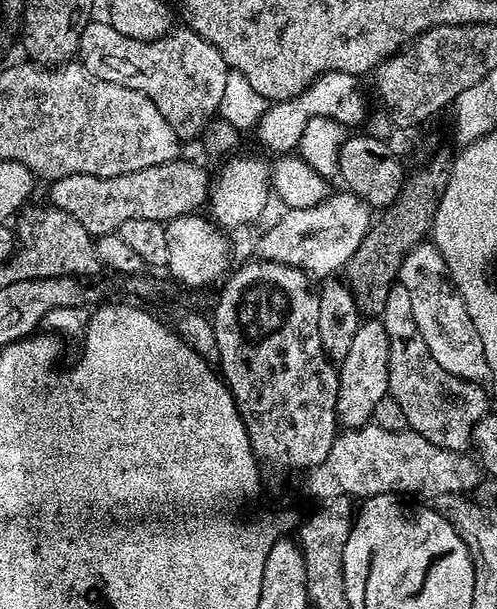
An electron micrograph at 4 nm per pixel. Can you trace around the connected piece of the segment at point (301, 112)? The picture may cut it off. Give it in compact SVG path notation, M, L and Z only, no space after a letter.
M323 73L297 97L269 104L256 122L254 134L266 148L273 149L273 154L291 154L302 139L306 125L315 116L329 117L343 127L362 122L366 115L366 101L360 97L357 81L357 76L351 73Z

